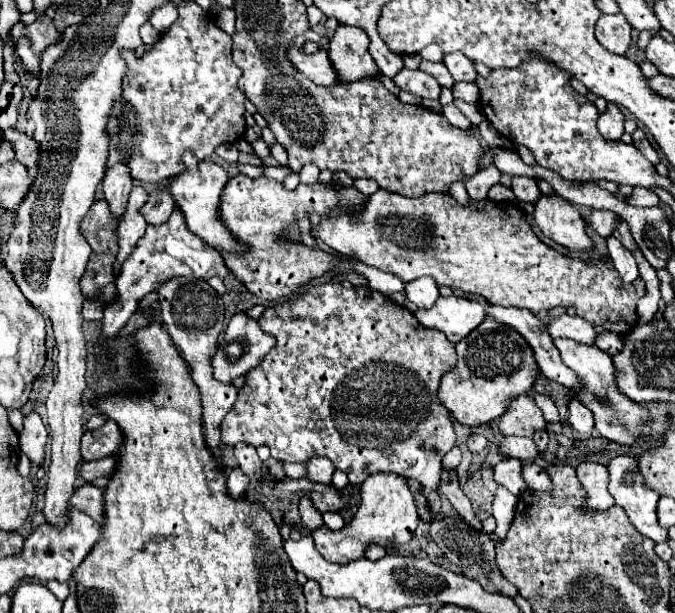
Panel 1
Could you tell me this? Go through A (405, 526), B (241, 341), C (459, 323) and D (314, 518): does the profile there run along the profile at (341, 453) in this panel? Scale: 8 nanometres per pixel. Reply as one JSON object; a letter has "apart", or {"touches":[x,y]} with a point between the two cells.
{"A":{"touches":[385,471]},"B":{"touches":[269,351]},"C":{"touches":[433,329]},"D":"apart"}

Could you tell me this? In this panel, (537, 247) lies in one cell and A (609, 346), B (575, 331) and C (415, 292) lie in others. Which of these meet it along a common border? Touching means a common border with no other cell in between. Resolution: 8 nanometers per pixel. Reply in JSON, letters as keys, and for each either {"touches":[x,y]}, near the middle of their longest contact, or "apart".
{"A":{"touches":[608,331]},"B":{"touches":[585,319]},"C":{"touches":[424,276]}}

